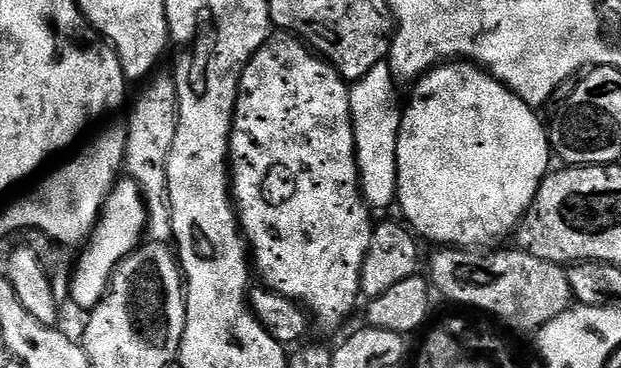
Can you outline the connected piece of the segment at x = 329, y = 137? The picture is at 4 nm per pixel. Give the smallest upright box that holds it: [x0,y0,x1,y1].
[230,32,375,329]

